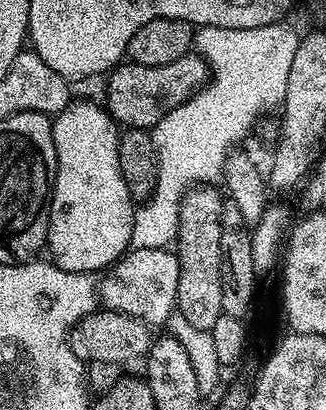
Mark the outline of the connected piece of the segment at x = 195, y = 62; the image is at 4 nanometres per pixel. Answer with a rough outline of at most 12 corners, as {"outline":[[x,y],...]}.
{"outline":[[197,52],[160,67],[110,70],[105,108],[153,130],[208,80]]}

